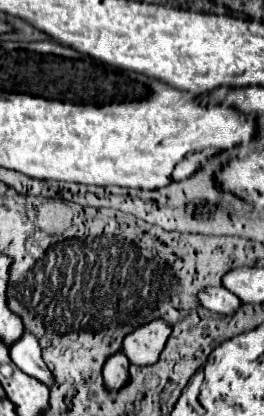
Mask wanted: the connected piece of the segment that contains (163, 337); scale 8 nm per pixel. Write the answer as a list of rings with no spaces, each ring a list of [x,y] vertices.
[[[152,320],[132,330],[124,338],[122,350],[132,364],[148,366],[160,358],[168,336],[170,336],[170,324],[164,324],[164,320]]]

